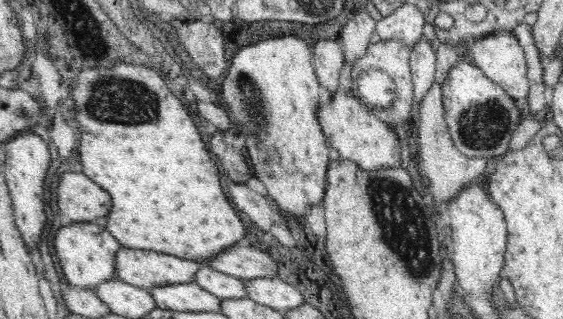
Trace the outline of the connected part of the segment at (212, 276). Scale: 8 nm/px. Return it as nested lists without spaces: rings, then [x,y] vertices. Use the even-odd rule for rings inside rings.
[[[202,265],[193,279],[202,289],[223,299],[248,297],[244,280]]]

